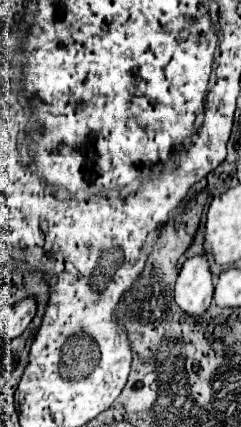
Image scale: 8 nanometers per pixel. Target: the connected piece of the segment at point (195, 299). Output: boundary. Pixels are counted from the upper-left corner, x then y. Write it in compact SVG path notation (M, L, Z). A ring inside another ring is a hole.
M204 256L188 258L176 278L174 300L192 318L200 318L210 302L212 302L214 286L208 268L208 260Z

